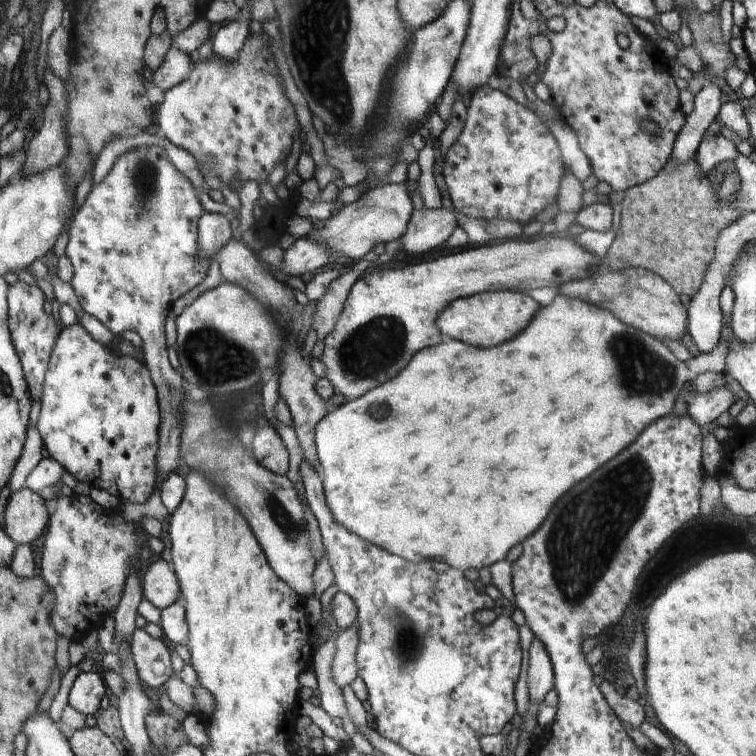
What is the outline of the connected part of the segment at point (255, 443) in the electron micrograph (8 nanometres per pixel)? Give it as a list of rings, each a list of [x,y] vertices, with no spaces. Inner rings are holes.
[[[258,424],[253,429],[252,447],[258,461],[275,474],[287,474],[290,458],[280,434],[271,424]]]

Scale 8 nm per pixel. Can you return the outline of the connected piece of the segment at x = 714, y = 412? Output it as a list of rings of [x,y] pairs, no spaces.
[[[726,383],[708,393],[696,393],[689,397],[688,414],[701,426],[709,426],[722,414],[728,413],[737,402],[734,392],[728,390]]]

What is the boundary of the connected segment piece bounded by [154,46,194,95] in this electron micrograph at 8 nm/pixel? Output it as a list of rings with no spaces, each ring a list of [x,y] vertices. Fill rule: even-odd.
[[[172,46],[164,65],[154,72],[154,82],[159,87],[162,95],[190,79],[190,70],[193,69],[191,62],[194,61],[192,56]]]

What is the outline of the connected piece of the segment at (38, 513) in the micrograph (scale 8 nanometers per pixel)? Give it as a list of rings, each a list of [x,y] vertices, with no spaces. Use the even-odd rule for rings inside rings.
[[[26,487],[10,496],[5,510],[5,521],[4,529],[18,545],[34,545],[36,540],[40,540],[40,536],[48,534],[52,514],[43,494],[33,492]]]

